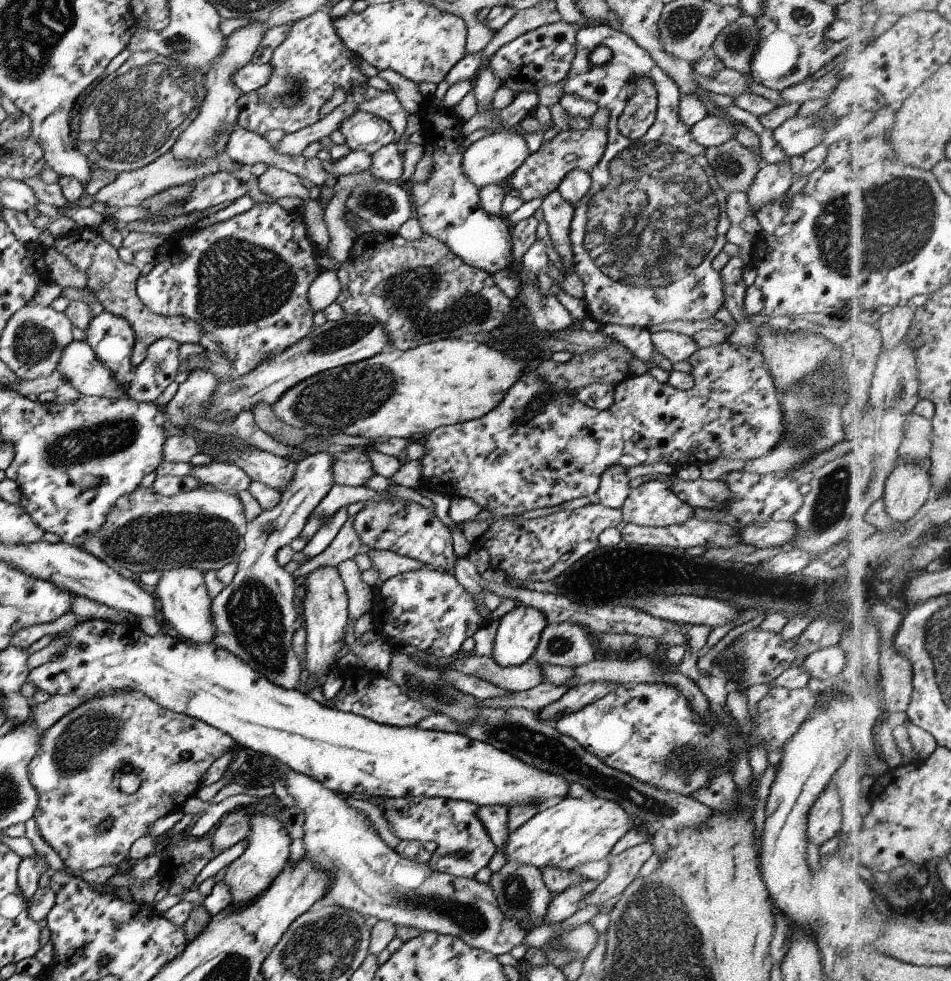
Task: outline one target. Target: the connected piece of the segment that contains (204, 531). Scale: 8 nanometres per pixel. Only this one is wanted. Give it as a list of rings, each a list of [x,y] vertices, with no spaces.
[[[139,486],[112,502],[103,524],[96,531],[83,537],[80,548],[115,572],[119,568],[127,568],[133,574],[141,574],[181,567],[191,567],[204,573],[216,571],[226,564],[237,562],[244,549],[246,522],[242,512],[243,506],[233,493],[196,488],[166,497],[153,492],[149,487]]]

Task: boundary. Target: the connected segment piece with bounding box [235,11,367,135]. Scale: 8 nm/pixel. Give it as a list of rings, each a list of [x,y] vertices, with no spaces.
[[[315,11],[293,21],[268,61],[272,71],[267,82],[257,90],[240,94],[235,101],[237,126],[261,135],[275,128],[284,133],[294,133],[312,125],[320,118],[317,115],[319,107],[330,99],[335,88],[349,94],[353,87],[366,84],[367,78],[354,58],[355,54],[351,54],[339,40],[325,11]]]

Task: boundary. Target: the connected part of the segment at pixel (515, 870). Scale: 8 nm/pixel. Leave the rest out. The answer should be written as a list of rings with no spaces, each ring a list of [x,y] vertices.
[[[505,860],[499,870],[490,874],[487,884],[491,887],[499,910],[507,918],[517,921],[527,931],[543,923],[542,918],[550,892],[543,884],[538,868],[517,861]]]

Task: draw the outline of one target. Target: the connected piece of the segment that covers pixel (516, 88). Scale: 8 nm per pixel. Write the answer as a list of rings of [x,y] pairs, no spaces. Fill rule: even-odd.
[[[563,20],[537,27],[500,46],[492,54],[490,60],[485,62],[485,65],[493,71],[493,75],[501,80],[501,84],[507,86],[516,94],[521,91],[533,91],[536,93],[542,86],[559,82],[559,80],[563,80],[567,76],[576,51],[575,33],[575,28]]]

